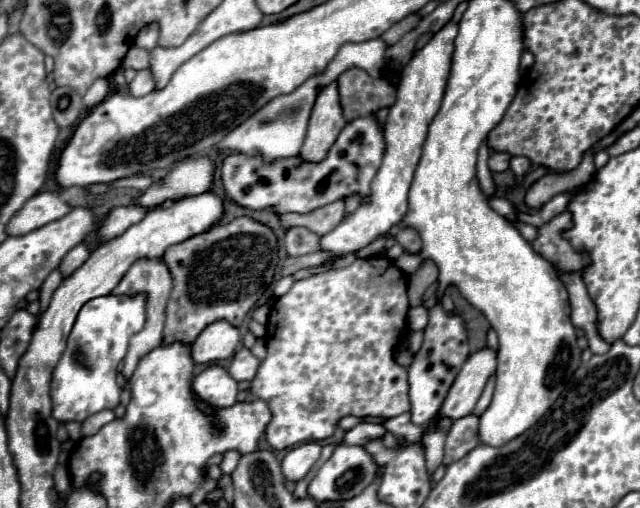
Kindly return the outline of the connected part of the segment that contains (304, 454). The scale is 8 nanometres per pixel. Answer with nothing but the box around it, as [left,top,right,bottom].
[282,441,322,481]

